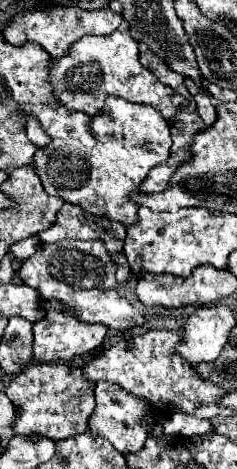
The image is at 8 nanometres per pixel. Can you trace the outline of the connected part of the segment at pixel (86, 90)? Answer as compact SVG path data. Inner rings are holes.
M125 22L111 34L83 36L65 56L51 58L49 80L53 84L55 100L59 100L71 112L85 112L87 116L97 114L107 96L121 96L129 102L151 104L167 120L171 120L179 112L179 106L187 102L139 64L139 48L129 34L129 24Z

